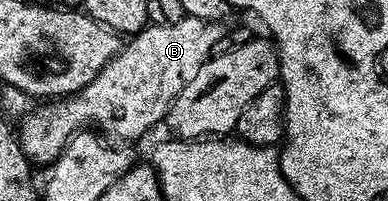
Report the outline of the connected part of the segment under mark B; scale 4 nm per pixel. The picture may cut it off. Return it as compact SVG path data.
M188 16L167 25L147 24L146 28L133 34L125 42L124 47L99 71L96 79L85 85L81 92L69 94L53 103L39 104L42 105L39 109L32 110L23 119L22 126L19 124L16 129L22 150L31 162L38 164L39 161L43 167L49 167L60 156L75 133L81 133L91 127L107 138L115 137L110 139L118 143L130 143L126 141L134 141L137 137L144 136L153 125L158 125L161 121L163 124L167 120L176 95L180 95L180 91L184 91L184 87L192 83L192 79L196 79L200 67L204 67L204 63L210 60L216 43L220 43L227 31L223 22Z

